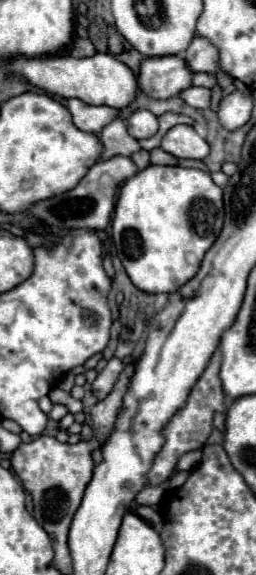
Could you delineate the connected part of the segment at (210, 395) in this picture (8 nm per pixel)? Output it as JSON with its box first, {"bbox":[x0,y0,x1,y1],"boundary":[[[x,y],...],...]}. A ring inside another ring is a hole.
{"bbox":[146,349,226,485],"boundary":[[[216,349],[216,353],[212,355],[208,367],[204,369],[204,373],[202,373],[200,379],[196,381],[196,385],[190,389],[186,405],[184,405],[182,409],[178,409],[178,411],[172,415],[172,419],[162,427],[164,445],[162,445],[162,449],[156,453],[156,457],[154,457],[154,461],[152,461],[152,467],[150,467],[148,475],[146,475],[146,483],[148,483],[148,485],[160,485],[160,483],[164,483],[166,479],[170,479],[170,475],[176,471],[178,459],[180,459],[184,453],[204,447],[206,439],[208,439],[210,433],[212,433],[214,413],[216,413],[216,411],[226,413],[224,391],[222,391],[222,383],[220,383],[220,377],[218,377],[220,363],[222,363],[222,353],[220,353],[220,349]]]}

